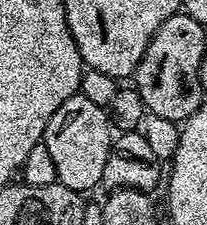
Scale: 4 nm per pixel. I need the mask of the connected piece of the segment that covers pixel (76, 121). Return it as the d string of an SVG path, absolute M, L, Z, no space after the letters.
M81 92L75 93L65 99L57 111L53 111L53 119L49 119L45 127L41 144L49 147L53 167L57 167L58 184L74 189L80 195L86 194L86 189L102 182L105 159L111 154L113 126L108 110L93 103Z

